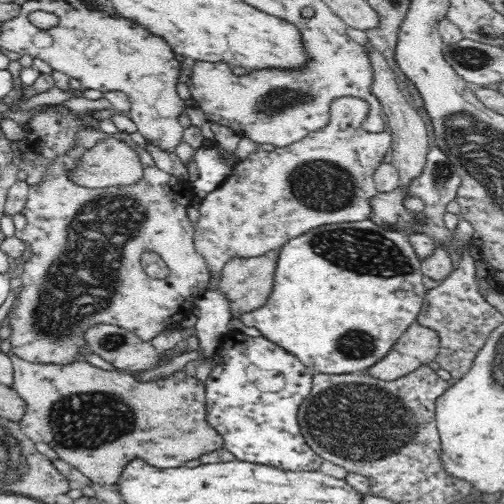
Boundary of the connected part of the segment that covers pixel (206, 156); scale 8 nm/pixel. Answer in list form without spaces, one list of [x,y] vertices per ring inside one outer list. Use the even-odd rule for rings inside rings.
[[[200,146],[196,156],[194,156],[194,166],[196,166],[196,176],[192,176],[190,188],[194,194],[194,200],[202,202],[212,190],[216,190],[224,180],[232,174],[222,162],[216,158],[216,148],[212,146]]]

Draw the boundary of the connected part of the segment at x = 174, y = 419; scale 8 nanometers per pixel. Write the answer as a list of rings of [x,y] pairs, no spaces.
[[[10,356],[10,362],[14,366],[14,384],[10,388],[16,390],[28,406],[26,416],[18,422],[24,434],[32,444],[48,444],[60,456],[60,460],[78,468],[94,484],[120,486],[124,468],[130,466],[132,460],[140,460],[158,470],[170,470],[184,466],[188,460],[196,460],[202,454],[224,448],[222,438],[206,424],[204,384],[196,378],[188,378],[182,372],[156,384],[138,384],[126,372],[106,372],[84,358],[70,366],[30,364],[16,356]]]

